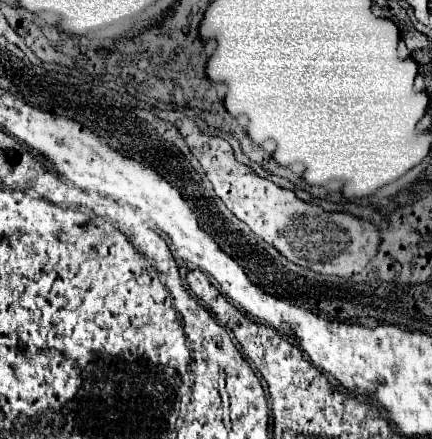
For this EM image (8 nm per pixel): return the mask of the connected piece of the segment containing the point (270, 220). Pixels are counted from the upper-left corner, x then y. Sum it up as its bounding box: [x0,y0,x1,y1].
[191,122,381,278]

